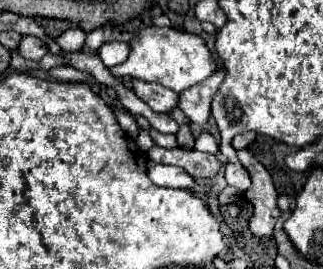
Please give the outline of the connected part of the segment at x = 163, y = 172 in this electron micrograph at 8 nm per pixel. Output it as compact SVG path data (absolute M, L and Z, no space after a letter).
M149 161L149 177L155 185L161 187L177 187L177 189L193 189L193 177L189 177L181 167L175 165L159 165Z

